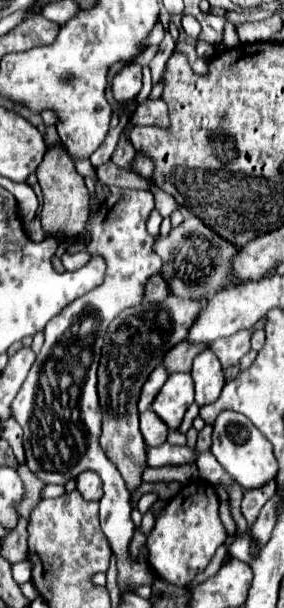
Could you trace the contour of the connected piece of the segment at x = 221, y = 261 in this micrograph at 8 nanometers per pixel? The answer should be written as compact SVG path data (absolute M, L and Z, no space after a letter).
M188 216L180 226L172 228L168 236L156 236L154 252L162 256L160 276L166 280L170 294L204 302L210 294L226 288L226 280L230 280L230 256L238 252L238 246L212 232L212 228L206 228L196 216Z

